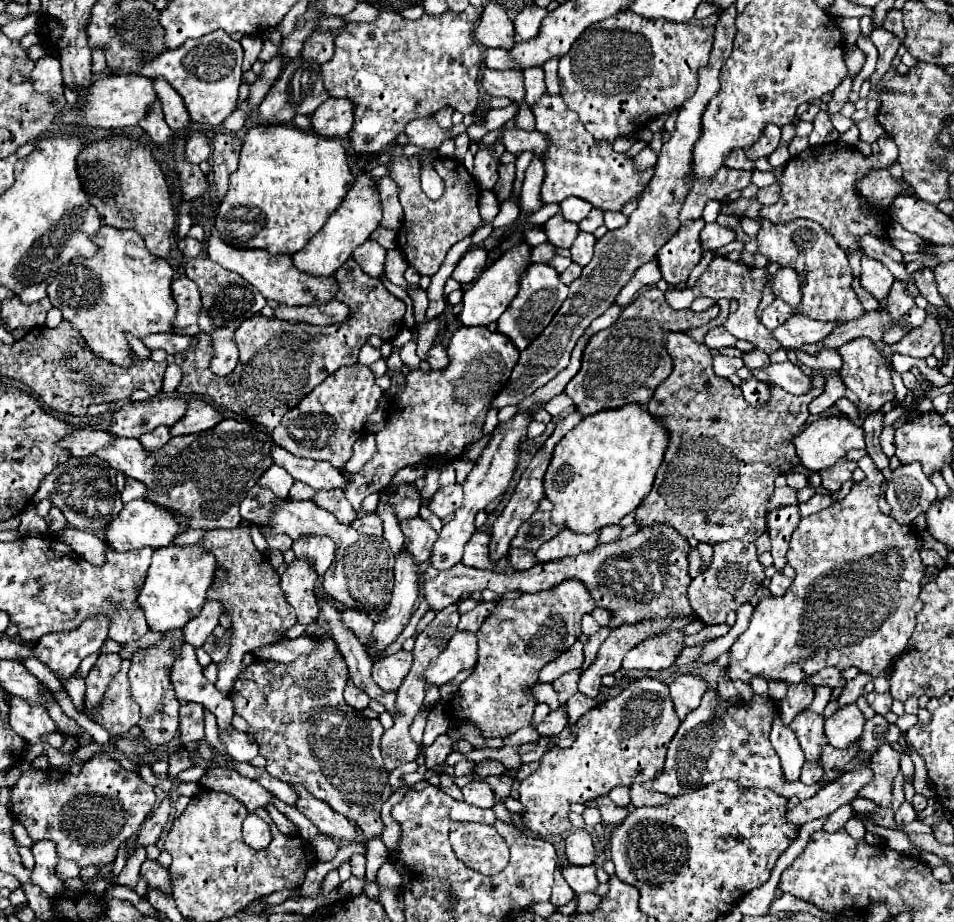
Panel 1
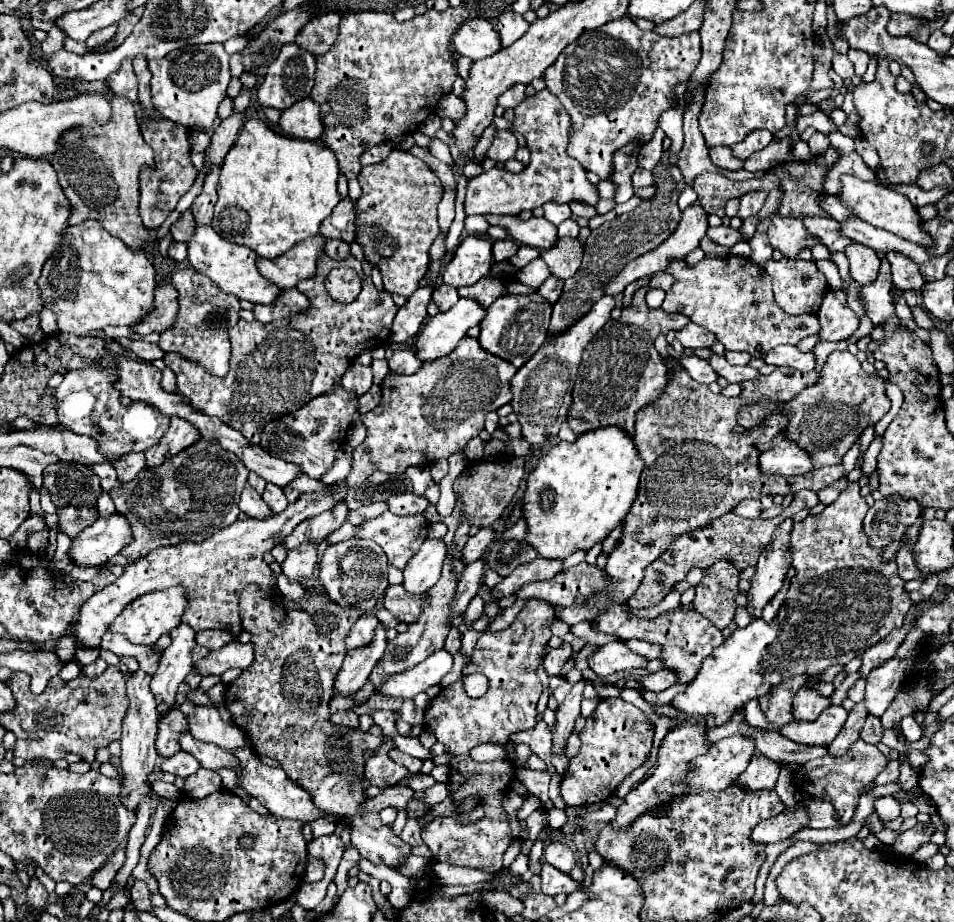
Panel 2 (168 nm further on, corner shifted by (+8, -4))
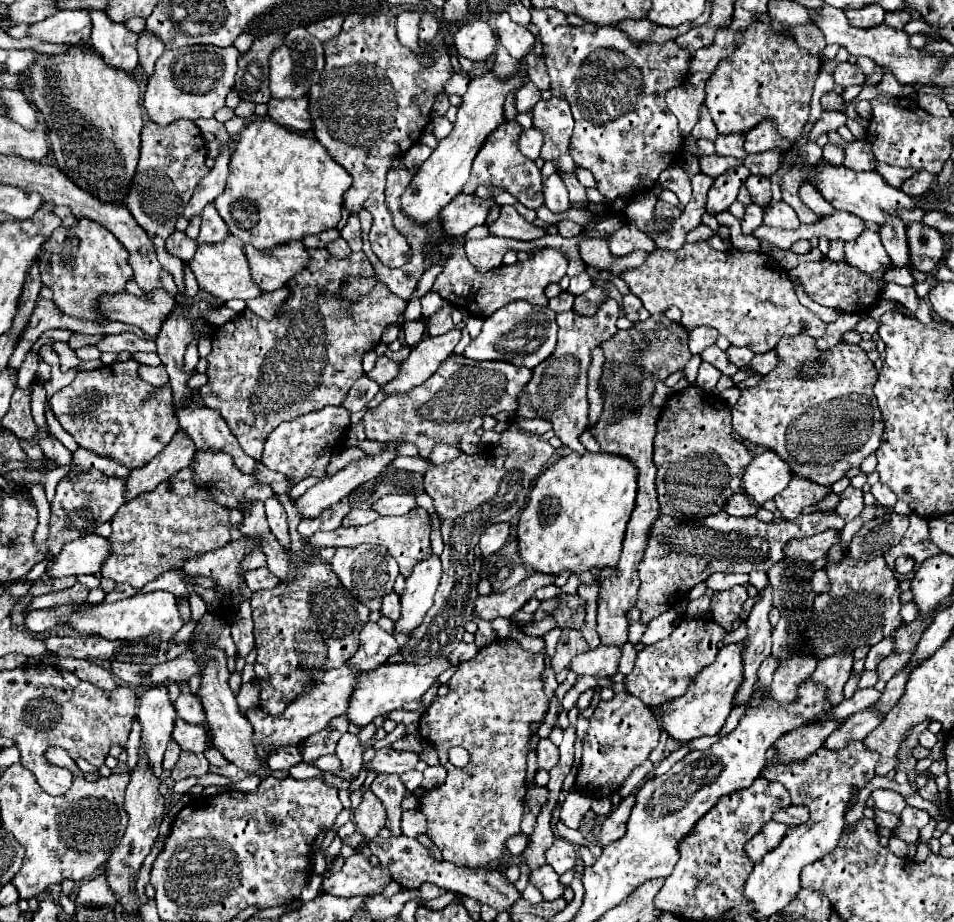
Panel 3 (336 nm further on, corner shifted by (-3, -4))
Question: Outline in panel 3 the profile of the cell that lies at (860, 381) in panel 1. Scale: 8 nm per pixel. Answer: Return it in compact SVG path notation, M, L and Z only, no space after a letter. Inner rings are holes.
M797 334L781 338L775 350L783 358L783 366L763 376L757 386L741 390L739 402L733 406L733 430L749 442L777 450L777 454L789 462L793 476L831 486L851 468L861 466L861 462L879 448L885 422L873 394L877 370L859 346L841 342L823 354L827 366L823 366L819 378L799 380L803 358L817 354L815 340Z

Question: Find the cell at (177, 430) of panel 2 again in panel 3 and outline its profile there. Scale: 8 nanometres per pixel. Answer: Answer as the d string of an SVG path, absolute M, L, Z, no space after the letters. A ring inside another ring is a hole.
M179 430L173 440L145 466L131 470L127 480L127 500L155 490L155 486L163 480L167 480L171 474L175 474L181 468L187 468L195 460L195 444L187 436L185 430Z

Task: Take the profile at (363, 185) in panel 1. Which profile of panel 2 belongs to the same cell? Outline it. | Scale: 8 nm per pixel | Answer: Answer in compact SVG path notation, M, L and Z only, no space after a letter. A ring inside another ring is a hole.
M316 236L308 238L308 242L300 242L298 246L292 246L288 254L280 254L280 258L268 260L258 258L256 266L260 274L270 280L272 284L280 288L292 288L298 280L312 278L316 272L316 258L324 252L326 238Z

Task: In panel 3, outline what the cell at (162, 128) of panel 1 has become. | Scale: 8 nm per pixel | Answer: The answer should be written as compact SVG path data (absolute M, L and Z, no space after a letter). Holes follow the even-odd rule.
M91 12L93 30L91 44L103 56L107 66L115 70L123 70L129 76L135 76L137 70L137 40L139 34L131 32L125 24L113 22L105 12Z

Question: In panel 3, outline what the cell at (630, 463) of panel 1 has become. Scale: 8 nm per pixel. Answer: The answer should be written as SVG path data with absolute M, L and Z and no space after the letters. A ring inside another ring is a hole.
M589 452L585 454L567 454L549 466L537 480L529 494L529 502L521 514L517 536L519 536L519 554L527 568L545 574L561 574L563 570L585 572L591 566L615 566L621 556L621 542L625 536L625 526L631 518L637 498L637 480L639 470L629 458L619 454Z

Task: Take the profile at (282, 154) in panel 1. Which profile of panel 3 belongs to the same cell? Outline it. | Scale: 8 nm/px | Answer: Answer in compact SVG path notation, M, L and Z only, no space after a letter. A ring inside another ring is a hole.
M255 118L245 126L229 170L227 186L215 206L229 232L259 250L335 228L341 220L343 194L353 180L315 138L289 132L269 118Z

